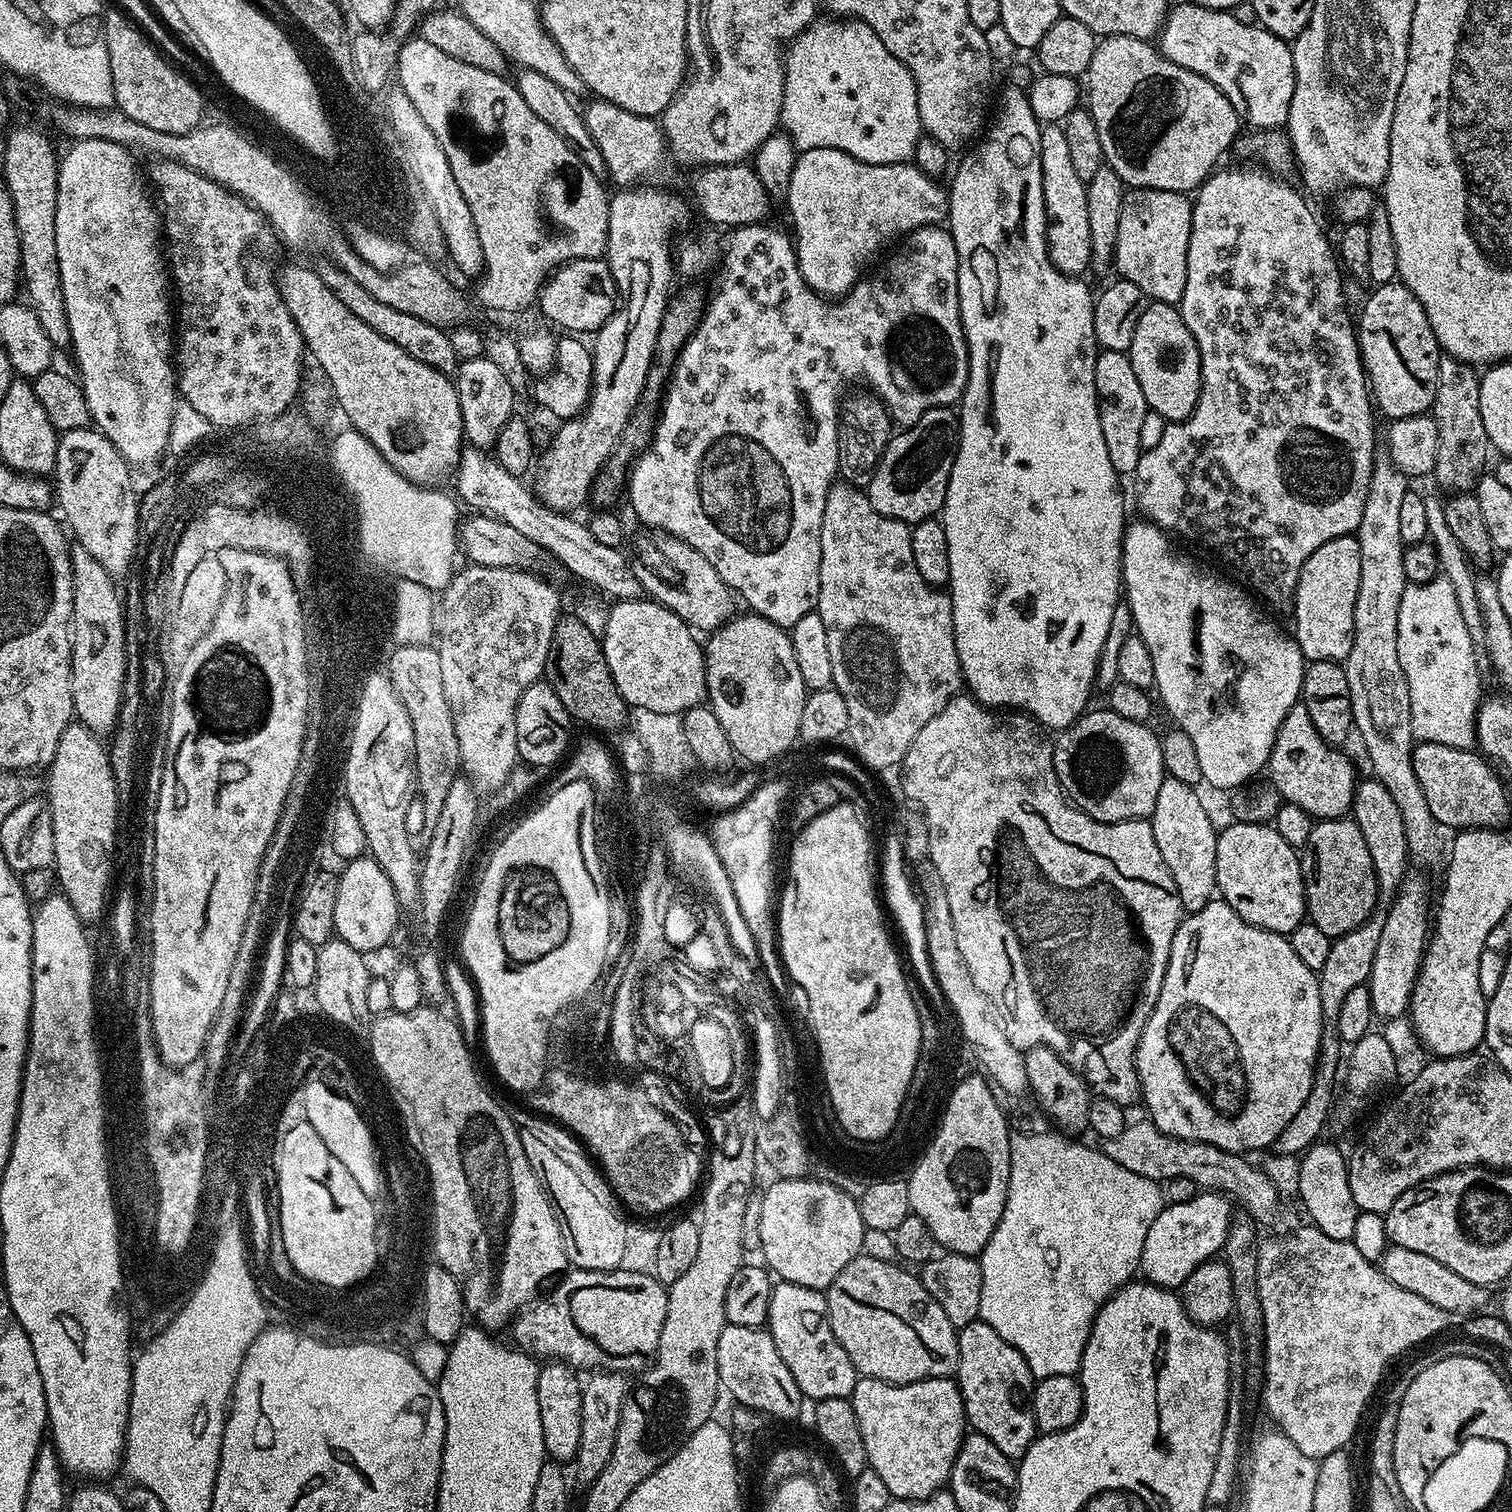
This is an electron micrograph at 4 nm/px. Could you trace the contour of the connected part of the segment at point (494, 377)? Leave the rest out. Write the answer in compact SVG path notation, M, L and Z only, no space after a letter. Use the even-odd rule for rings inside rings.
M487 355L459 361L454 383L462 410L464 440L471 447L481 450L491 449L500 437L500 431L504 429L506 422L514 415L512 407L518 400L517 392L511 388L505 375L495 366L494 362L488 360Z

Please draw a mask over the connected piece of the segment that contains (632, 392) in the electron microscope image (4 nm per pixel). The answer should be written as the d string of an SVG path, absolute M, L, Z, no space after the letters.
M628 186L620 192L617 196L613 195L608 202L608 246L606 249L606 259L608 262L608 268L612 272L612 281L616 284L616 290L619 296L619 304L615 312L612 313L610 319L608 319L597 332L594 333L594 339L591 341L590 351L592 354L592 389L588 395L588 404L584 408L584 411L579 416L575 416L573 420L565 420L559 425L560 429L552 436L552 441L548 444L548 449L544 453L539 453L538 459L534 464L534 473L536 477L530 480L530 488L534 493L537 500L540 503L545 504L548 508L553 508L555 512L562 512L565 514L571 513L572 507L575 504L580 504L583 500L587 501L590 496L591 486L593 481L596 480L596 473L613 457L612 451L616 448L616 443L624 436L624 431L628 428L628 419L632 416L632 411L636 408L636 403L641 403L644 387L646 386L646 378L648 377L648 371L652 368L652 362L654 359L654 353L656 351L656 339L658 338L658 330L660 329L660 323L664 317L664 311L668 308L668 302L670 299L670 291L668 292L668 286L672 280L672 272L674 276L674 248L671 248L668 243L672 240L672 231L675 228L680 228L688 220L688 208L690 212L690 204L687 199L684 200L680 196L675 196L672 192L667 192L664 188L644 188L645 186Z

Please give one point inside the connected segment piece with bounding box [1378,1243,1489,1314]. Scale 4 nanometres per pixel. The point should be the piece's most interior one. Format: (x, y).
(1422, 1275)

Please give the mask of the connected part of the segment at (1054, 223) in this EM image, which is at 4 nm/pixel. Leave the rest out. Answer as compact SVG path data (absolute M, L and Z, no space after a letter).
M1059 123L1044 124L1040 129L1040 165L1042 166L1042 198L1046 214L1048 259L1063 276L1083 277L1090 268L1090 221L1086 214L1085 181L1078 178L1067 149L1066 134Z

